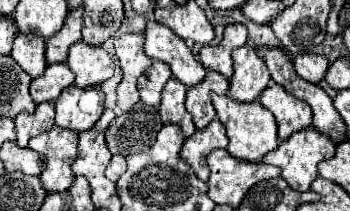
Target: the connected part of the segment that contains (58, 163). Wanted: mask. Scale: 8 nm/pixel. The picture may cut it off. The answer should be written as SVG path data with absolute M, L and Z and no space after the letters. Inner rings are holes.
M58 126L30 140L28 148L36 150L44 160L44 172L40 180L46 192L64 192L74 182L72 162L76 158L78 134L74 130L62 130Z

